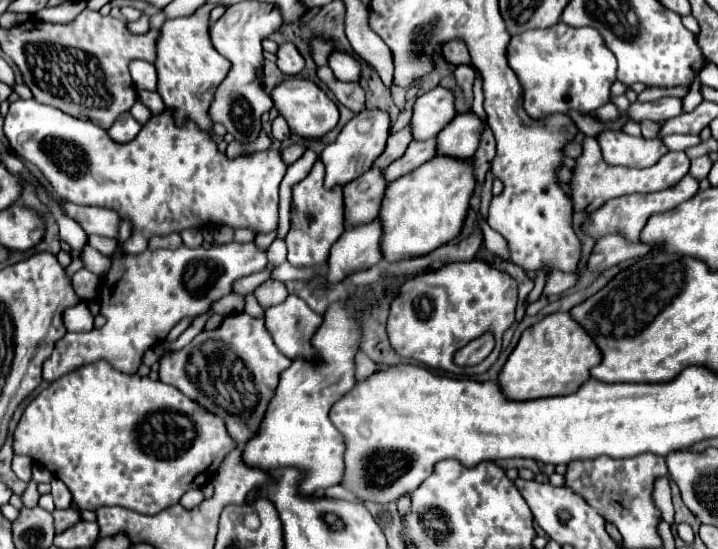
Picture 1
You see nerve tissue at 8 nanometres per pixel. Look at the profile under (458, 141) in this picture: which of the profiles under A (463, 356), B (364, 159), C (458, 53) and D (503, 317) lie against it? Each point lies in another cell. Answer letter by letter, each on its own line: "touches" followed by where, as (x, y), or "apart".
A: apart
B: apart
C: apart
D: apart

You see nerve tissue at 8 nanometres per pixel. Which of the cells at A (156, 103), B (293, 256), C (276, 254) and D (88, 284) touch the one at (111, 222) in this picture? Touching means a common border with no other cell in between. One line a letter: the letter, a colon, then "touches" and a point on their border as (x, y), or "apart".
A: apart
B: apart
C: apart
D: apart

